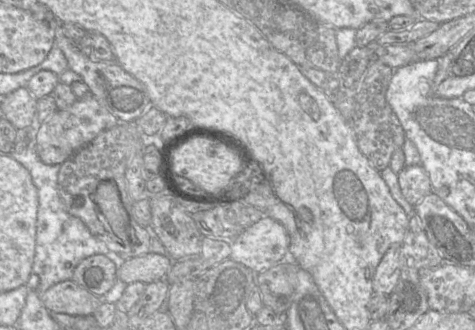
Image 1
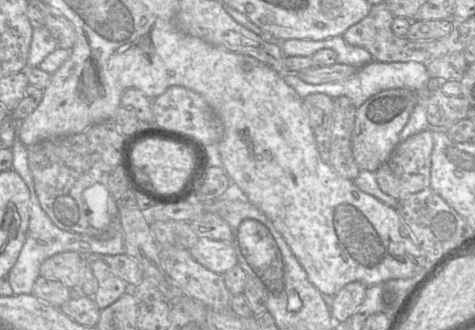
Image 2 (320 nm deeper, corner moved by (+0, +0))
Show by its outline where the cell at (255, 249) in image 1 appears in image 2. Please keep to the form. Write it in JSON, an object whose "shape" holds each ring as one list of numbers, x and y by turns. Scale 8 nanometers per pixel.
{"shape":[[199,238,189,251,199,264,220,275,238,265,232,242]]}

